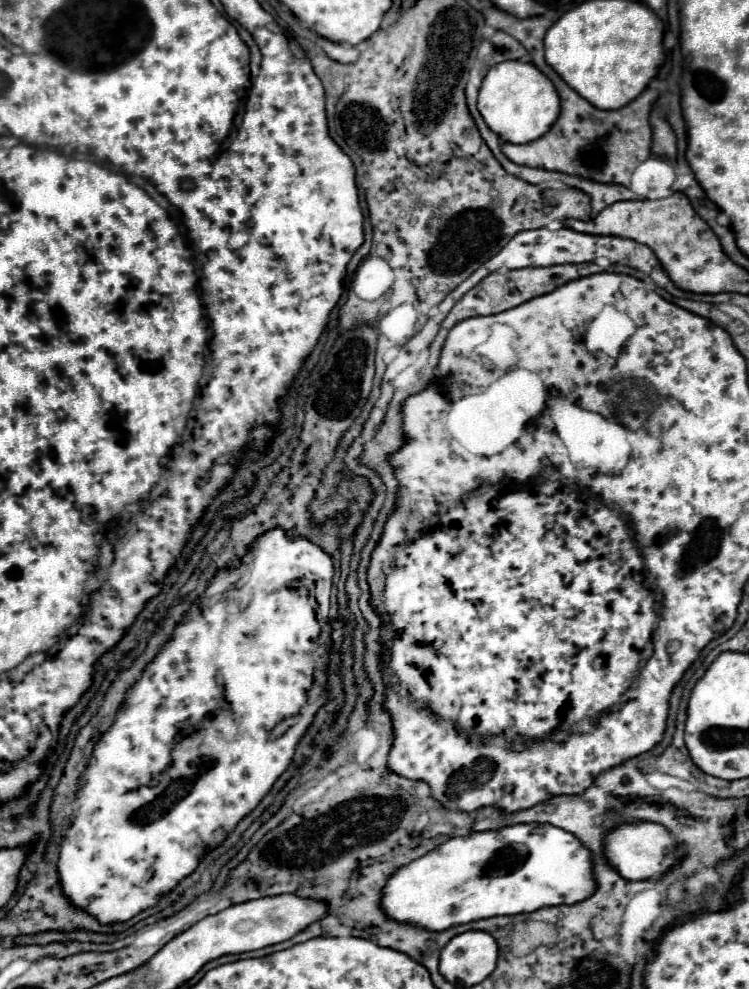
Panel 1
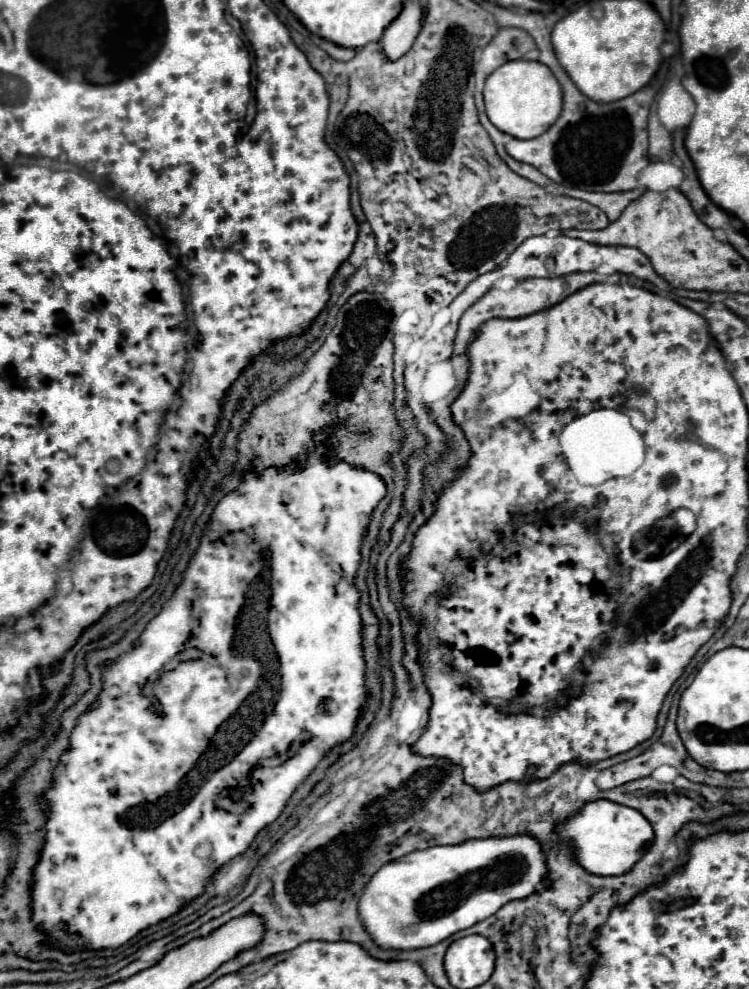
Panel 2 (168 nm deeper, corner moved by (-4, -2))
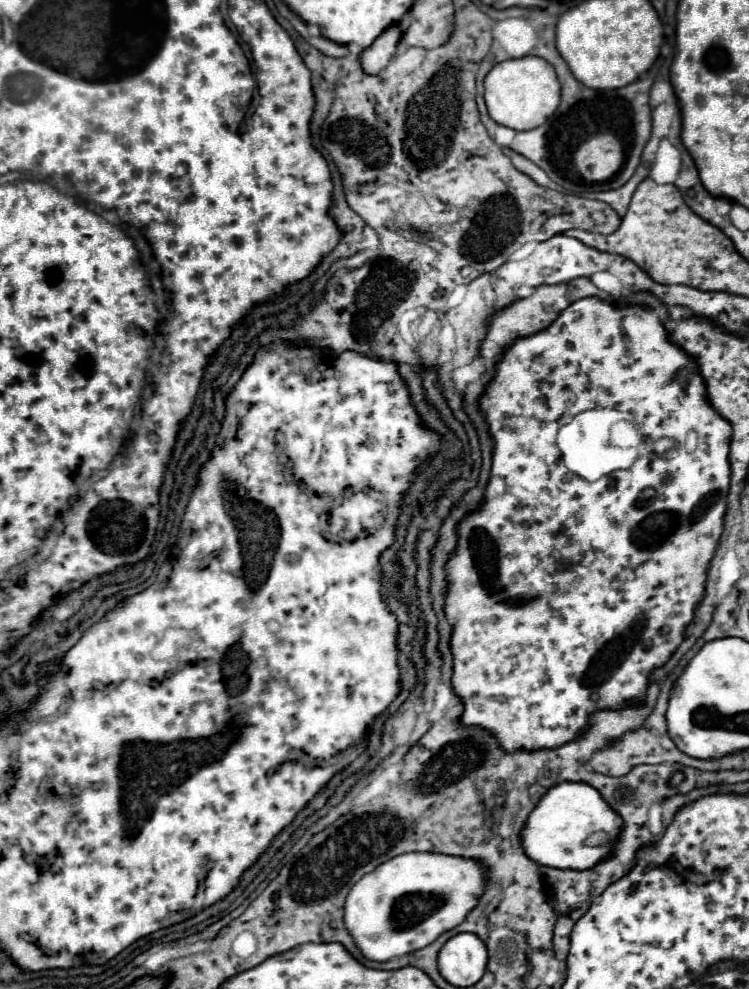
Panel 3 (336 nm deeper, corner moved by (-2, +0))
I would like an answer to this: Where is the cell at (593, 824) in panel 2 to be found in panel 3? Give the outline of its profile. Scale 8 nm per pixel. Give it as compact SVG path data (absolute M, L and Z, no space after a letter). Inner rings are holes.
M559 782L539 798L537 806L523 824L521 846L525 854L541 866L587 870L601 862L601 858L609 856L611 844L587 846L585 840L589 840L589 836L595 832L605 832L609 838L615 838L621 824L621 816L607 806L593 786L585 782Z

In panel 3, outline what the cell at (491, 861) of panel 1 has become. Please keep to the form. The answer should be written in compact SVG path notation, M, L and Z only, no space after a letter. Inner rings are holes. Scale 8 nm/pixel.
M409 852L395 856L373 872L365 874L349 892L345 900L345 928L355 940L357 948L367 960L385 962L393 956L403 956L413 950L425 948L435 942L443 932L455 928L465 920L469 910L477 904L485 886L485 874L475 860L455 858L445 854L431 854L431 852Z

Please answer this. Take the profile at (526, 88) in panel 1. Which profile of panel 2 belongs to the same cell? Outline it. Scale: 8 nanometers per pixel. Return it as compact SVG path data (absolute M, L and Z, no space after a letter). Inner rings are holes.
M511 60L499 66L485 80L483 96L489 120L501 132L519 140L531 140L547 132L559 118L563 106L561 86L553 72L545 64L531 60Z

